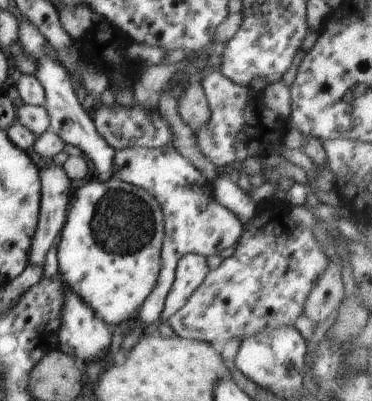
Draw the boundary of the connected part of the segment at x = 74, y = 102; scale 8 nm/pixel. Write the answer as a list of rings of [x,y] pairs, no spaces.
[[[22,22],[18,30],[20,43],[24,47],[26,54],[32,54],[36,58],[36,62],[40,64],[38,70],[33,75],[42,83],[45,90],[44,107],[50,119],[49,128],[58,134],[66,144],[80,148],[93,170],[96,170],[98,174],[113,174],[113,162],[116,150],[106,142],[105,138],[102,138],[101,134],[98,134],[93,120],[82,105],[80,105],[78,97],[76,97],[76,93],[74,93],[72,84],[70,83],[68,70],[60,62],[52,60],[46,54],[46,40],[44,40],[44,36],[32,24]]]

